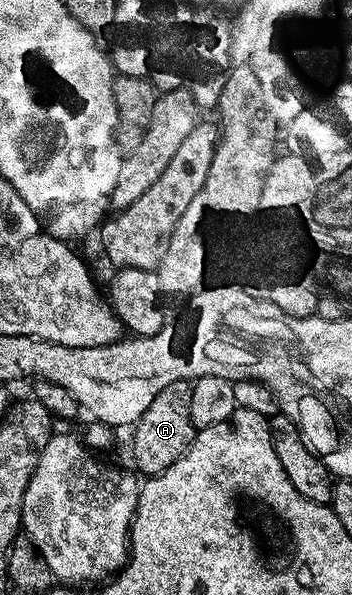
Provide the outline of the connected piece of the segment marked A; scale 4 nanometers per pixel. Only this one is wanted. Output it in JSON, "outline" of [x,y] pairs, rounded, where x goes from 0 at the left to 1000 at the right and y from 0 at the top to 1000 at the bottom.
{"outline":[[[531,639],[489,640],[477,654],[455,654],[443,661],[443,674],[409,687],[409,694],[395,701],[389,711],[378,713],[381,724],[381,778],[406,792],[406,800],[457,798],[477,782],[489,782],[523,763],[551,741],[557,719],[545,708],[545,649]]]}

